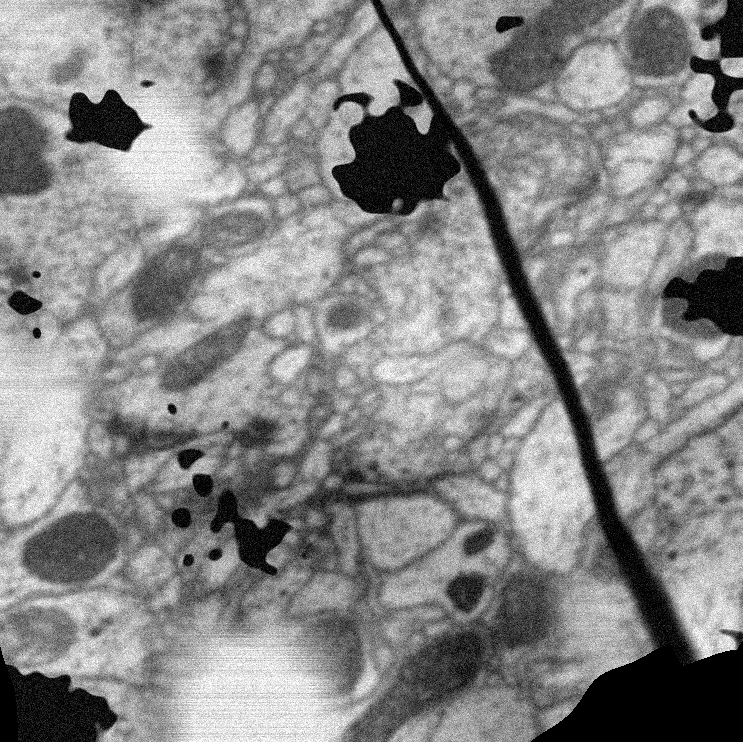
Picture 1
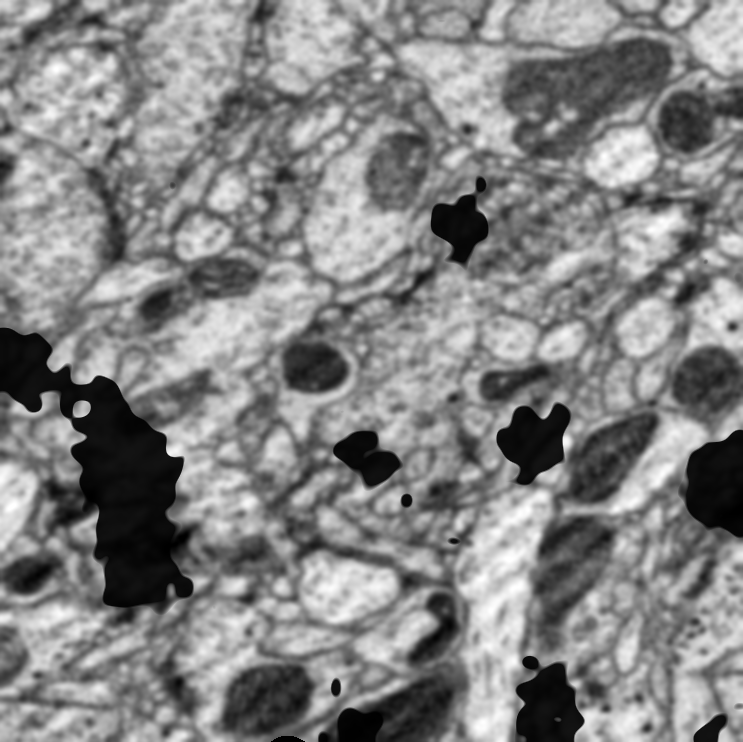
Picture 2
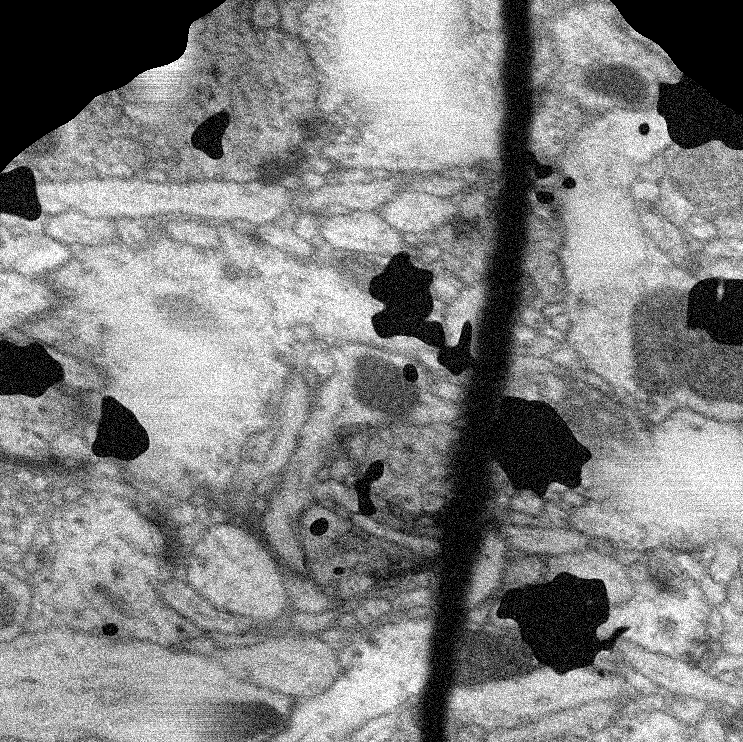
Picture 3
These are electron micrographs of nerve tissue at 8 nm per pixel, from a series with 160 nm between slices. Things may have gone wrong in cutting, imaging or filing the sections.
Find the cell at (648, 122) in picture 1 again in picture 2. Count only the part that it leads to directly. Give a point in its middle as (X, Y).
(699, 172)

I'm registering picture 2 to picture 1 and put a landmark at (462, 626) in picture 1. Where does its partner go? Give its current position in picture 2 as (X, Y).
(411, 693)

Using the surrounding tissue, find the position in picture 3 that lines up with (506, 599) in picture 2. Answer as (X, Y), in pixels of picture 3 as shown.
(370, 702)

